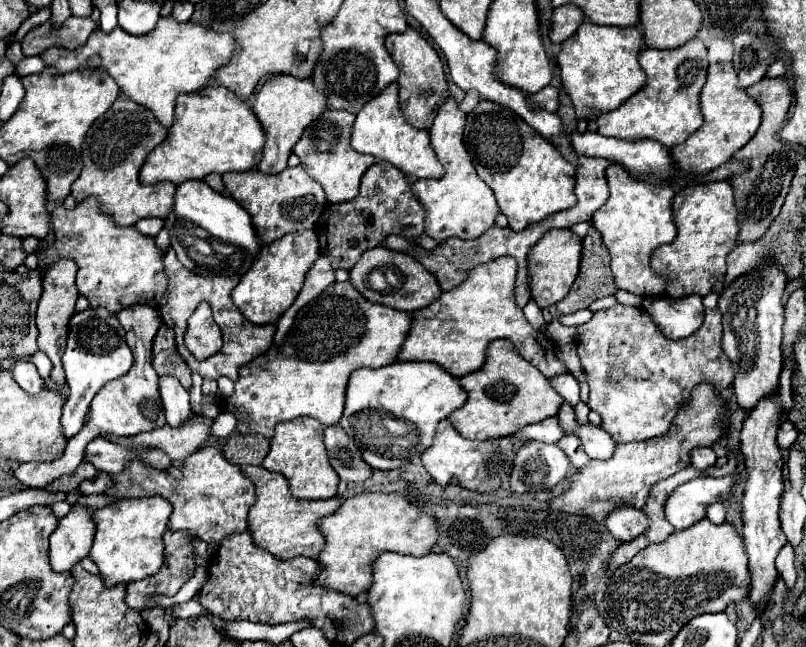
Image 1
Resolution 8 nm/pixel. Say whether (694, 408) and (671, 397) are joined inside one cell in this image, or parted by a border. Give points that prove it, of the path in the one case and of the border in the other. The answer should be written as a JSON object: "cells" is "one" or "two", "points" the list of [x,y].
{"cells":"two","points":[[617,445],[649,440],[650,438],[667,434],[672,420],[674,420],[679,412],[679,407],[686,403],[694,386],[706,383],[719,389]]}

